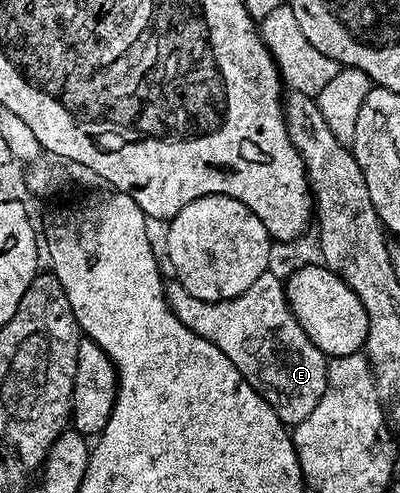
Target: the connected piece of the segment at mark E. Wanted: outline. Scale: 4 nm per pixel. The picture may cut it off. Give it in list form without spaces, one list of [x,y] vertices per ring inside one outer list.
[[[265,270],[244,294],[216,301],[193,298],[183,284],[171,280],[164,287],[164,296],[174,316],[187,329],[213,342],[273,406],[283,424],[297,425],[311,414],[326,388],[328,359],[294,316],[281,278]]]

